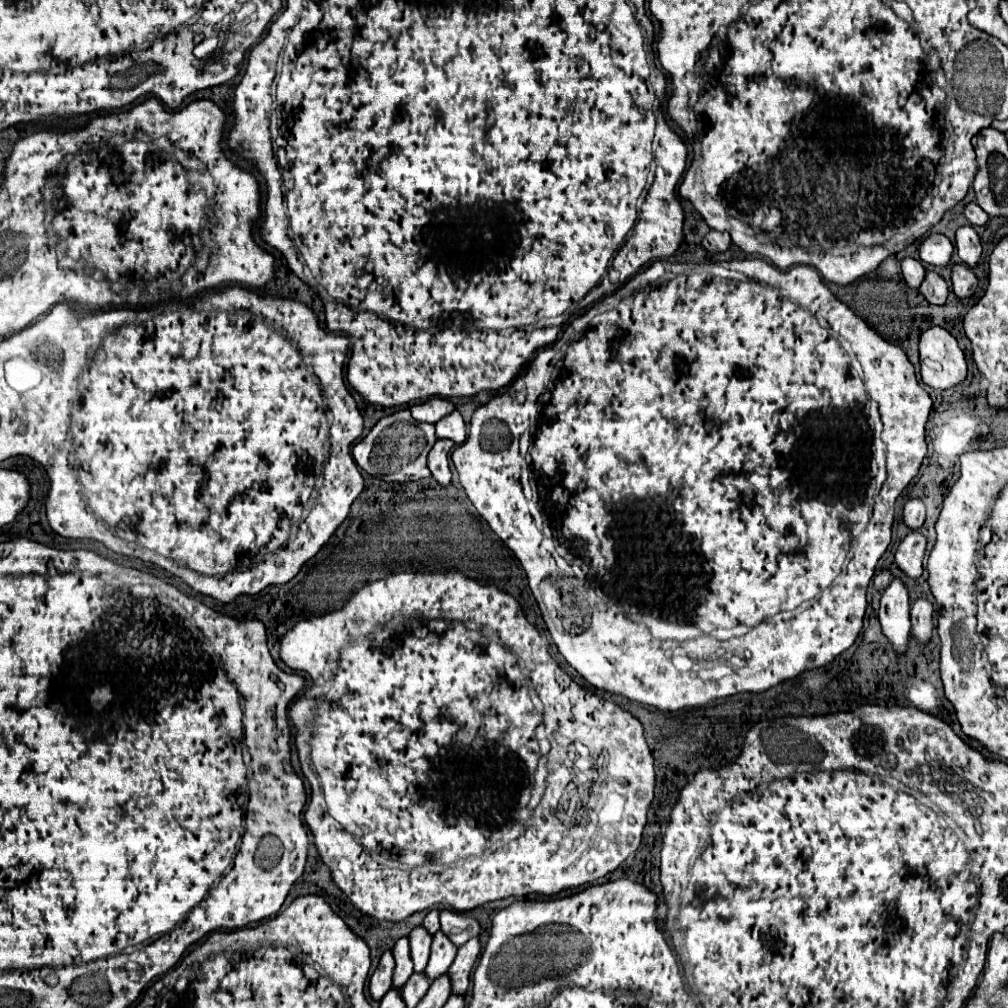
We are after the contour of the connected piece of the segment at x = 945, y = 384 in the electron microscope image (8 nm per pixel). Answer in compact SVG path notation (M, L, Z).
M928 328L920 336L920 366L922 366L922 382L930 388L948 390L960 384L966 374L966 358L960 350L956 338L940 328Z

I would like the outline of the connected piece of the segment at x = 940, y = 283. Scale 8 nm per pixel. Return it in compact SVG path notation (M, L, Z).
M928 270L926 272L926 278L924 278L924 284L920 286L920 292L924 294L924 298L930 302L930 304L936 304L936 306L942 306L946 304L946 298L948 298L948 284L942 276L938 276L936 272Z

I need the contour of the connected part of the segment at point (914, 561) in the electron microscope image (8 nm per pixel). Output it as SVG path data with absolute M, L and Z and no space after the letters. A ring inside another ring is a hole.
M910 532L896 552L896 564L898 568L912 580L918 580L922 576L922 560L926 554L926 538L920 532Z

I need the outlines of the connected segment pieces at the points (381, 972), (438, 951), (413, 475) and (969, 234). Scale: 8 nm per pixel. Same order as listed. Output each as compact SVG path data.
M384 952L382 958L380 958L380 964L378 968L374 970L370 982L368 982L368 990L370 990L370 996L374 1000L380 1000L392 986L392 972L394 972L394 958L390 952Z
M436 932L434 938L432 938L432 952L430 952L430 960L428 960L428 966L424 970L426 978L432 982L436 980L438 976L446 974L454 956L456 956L456 946L442 934L442 932Z
M400 410L396 414L382 418L362 440L358 440L352 448L352 456L364 472L384 482L422 480L430 476L426 466L426 456L434 446L434 442L436 442L436 436L434 436L432 424L416 422L412 420L410 410Z
M964 226L956 230L956 250L960 260L970 266L976 268L982 256L982 246L980 246L980 238L976 234L976 230L972 226Z

